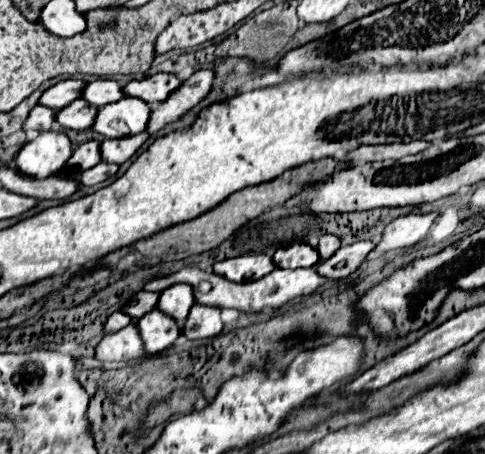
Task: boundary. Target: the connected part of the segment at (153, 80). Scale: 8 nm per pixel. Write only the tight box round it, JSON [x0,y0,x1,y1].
[124,73,182,105]

